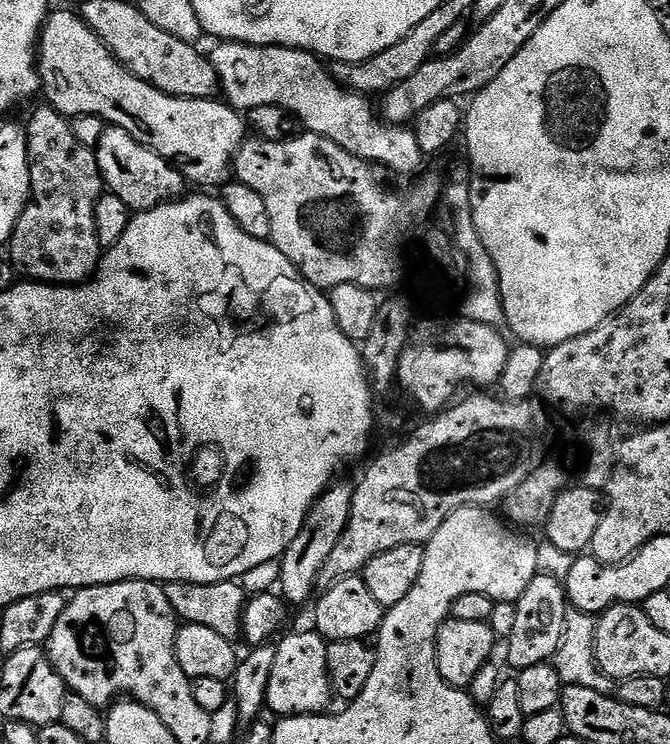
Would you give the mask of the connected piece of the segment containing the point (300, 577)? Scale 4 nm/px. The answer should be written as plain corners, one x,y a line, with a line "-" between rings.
342,480
329,485
327,491
316,500
315,506
308,512
303,529
281,556
278,588
289,605
304,603
311,596
314,586
317,587
321,568
348,525
353,491
353,485
348,485

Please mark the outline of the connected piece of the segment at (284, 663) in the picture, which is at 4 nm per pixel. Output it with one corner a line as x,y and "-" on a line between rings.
296,632
276,644
274,670
270,673
267,711
277,712
277,717
310,716
329,711
328,703
333,703
334,693
328,673
328,645
319,632

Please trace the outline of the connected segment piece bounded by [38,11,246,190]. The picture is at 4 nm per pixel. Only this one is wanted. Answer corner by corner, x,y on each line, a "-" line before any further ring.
53,11
44,21
44,30
40,34
38,67
42,96
48,99
45,101
57,108
63,116
101,116
105,125
126,130
134,139
142,142
142,146
172,161
176,169
184,175
185,181
189,185
197,184
200,187
197,189
223,189
233,179
236,155
240,153
246,139
245,117
231,104
219,99
187,100
181,96
171,96
138,78
116,59
114,53
98,38
98,34
90,30
83,16
72,12

